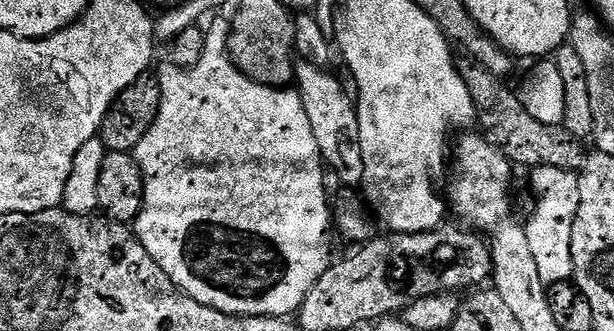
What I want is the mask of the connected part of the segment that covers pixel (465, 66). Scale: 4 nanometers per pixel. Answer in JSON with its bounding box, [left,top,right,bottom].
[458,59,588,171]

